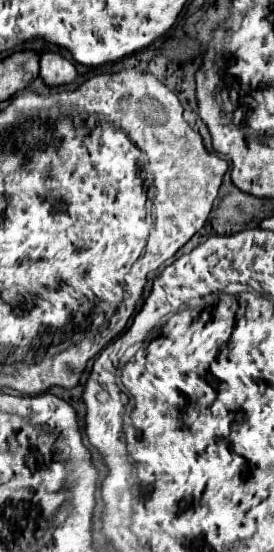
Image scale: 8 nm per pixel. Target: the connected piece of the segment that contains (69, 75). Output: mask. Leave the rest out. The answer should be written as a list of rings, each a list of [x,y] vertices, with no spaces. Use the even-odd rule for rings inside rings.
[[[44,52],[40,58],[40,78],[48,86],[64,86],[76,78],[76,64],[66,60],[62,52]]]

